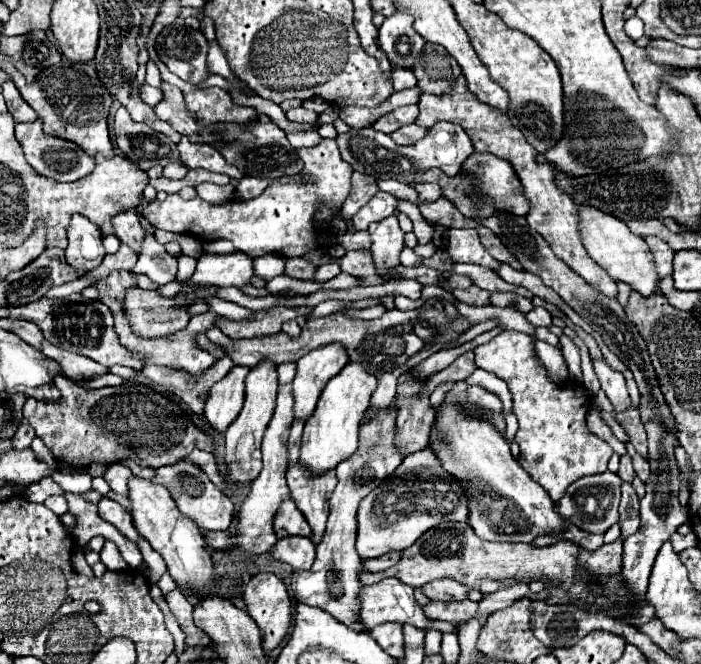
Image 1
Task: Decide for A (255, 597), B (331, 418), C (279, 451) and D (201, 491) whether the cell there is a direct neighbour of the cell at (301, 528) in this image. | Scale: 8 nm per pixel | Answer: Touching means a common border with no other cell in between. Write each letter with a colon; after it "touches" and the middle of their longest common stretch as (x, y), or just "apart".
A: apart
B: apart
C: touches (275, 516)
D: apart

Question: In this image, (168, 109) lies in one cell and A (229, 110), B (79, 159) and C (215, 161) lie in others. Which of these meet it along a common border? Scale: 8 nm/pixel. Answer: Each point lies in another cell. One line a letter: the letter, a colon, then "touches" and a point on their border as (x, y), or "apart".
A: touches (183, 101)
B: apart
C: touches (191, 141)

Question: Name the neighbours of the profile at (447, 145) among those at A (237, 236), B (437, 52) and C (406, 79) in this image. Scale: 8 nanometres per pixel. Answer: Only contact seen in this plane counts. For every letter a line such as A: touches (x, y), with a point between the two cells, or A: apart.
A: touches (341, 155)
B: apart
C: apart

